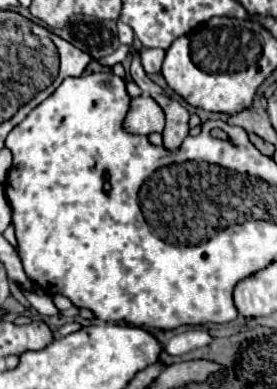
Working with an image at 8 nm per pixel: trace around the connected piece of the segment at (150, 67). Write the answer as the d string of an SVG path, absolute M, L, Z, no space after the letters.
M144 49L140 55L142 55L144 71L146 71L148 75L152 75L152 73L160 73L160 69L162 69L162 61L164 61L164 55L166 55L164 49Z

